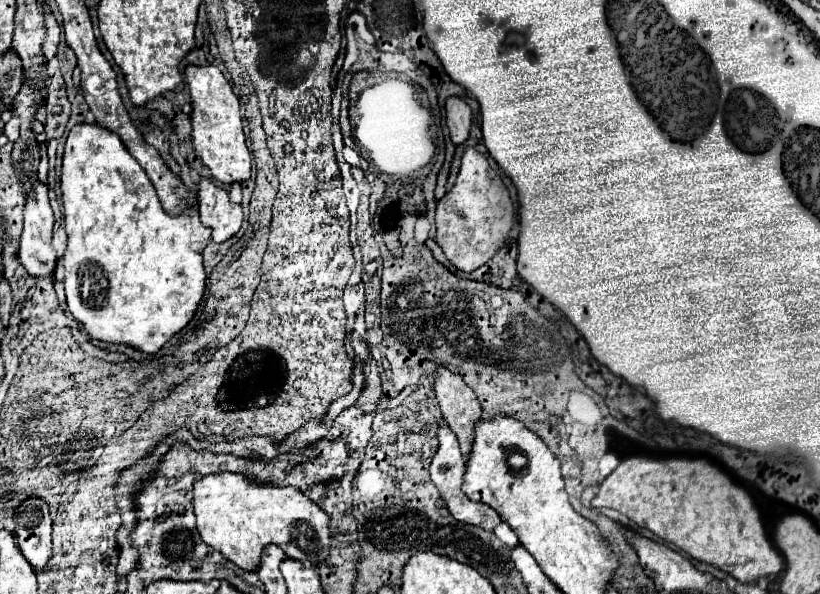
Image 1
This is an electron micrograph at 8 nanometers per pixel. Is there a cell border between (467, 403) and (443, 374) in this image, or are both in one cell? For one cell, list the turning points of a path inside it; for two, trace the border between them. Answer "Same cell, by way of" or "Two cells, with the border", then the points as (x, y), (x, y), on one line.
Same cell, by way of (452, 394)

